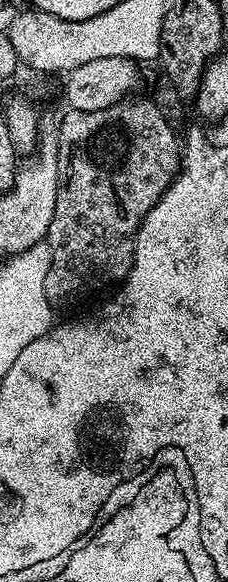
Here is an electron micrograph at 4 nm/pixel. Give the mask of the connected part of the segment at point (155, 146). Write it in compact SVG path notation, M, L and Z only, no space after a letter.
M134 97L132 100L122 100L115 103L111 108L103 108L99 112L79 112L69 110L66 118L62 117L59 122L57 139L59 140L59 167L60 182L57 188L57 199L55 200L55 216L51 220L51 228L47 235L47 241L51 248L51 268L47 268L47 280L45 281L45 291L47 300L51 304L65 302L68 298L73 298L80 288L81 282L93 282L97 274L105 282L120 283L129 275L129 270L133 267L133 243L137 237L137 230L141 227L141 220L147 216L149 209L153 207L163 196L163 192L173 183L179 169L179 138L175 135L174 127L170 126L167 119L155 108L152 97Z

